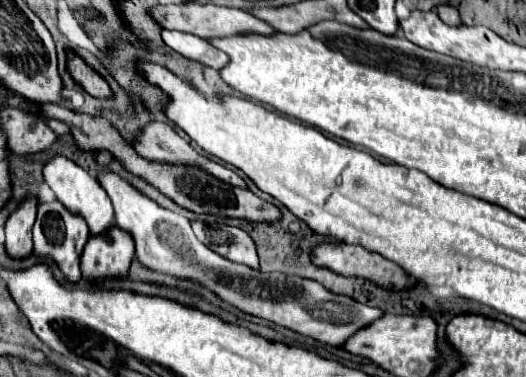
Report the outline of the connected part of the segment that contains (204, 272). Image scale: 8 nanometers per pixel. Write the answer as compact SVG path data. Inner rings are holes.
M103 171L97 175L97 179L113 203L117 225L133 235L135 257L155 271L201 281L237 309L273 321L277 325L285 325L329 345L347 343L347 339L359 329L369 327L385 315L385 311L381 311L379 307L359 303L347 295L331 293L317 281L283 273L263 273L245 265L237 265L205 247L193 235L191 225L183 215L161 207L121 175L113 171Z

